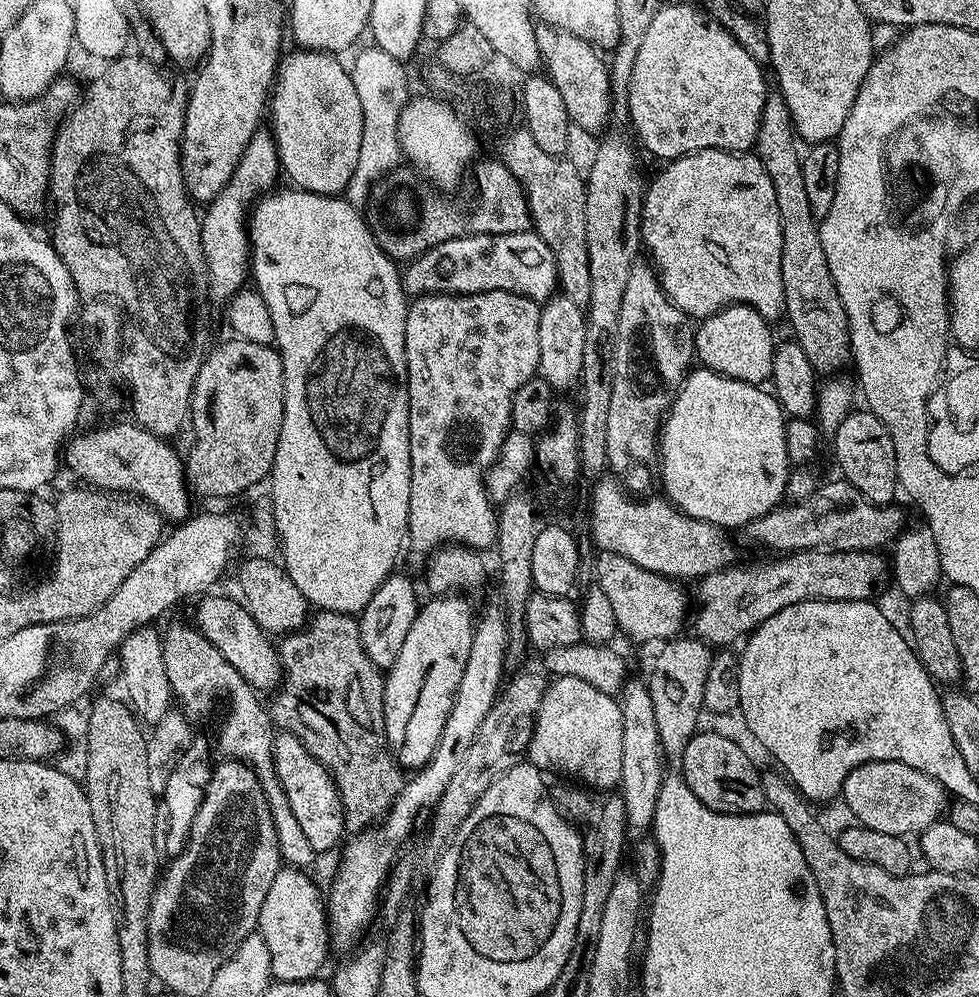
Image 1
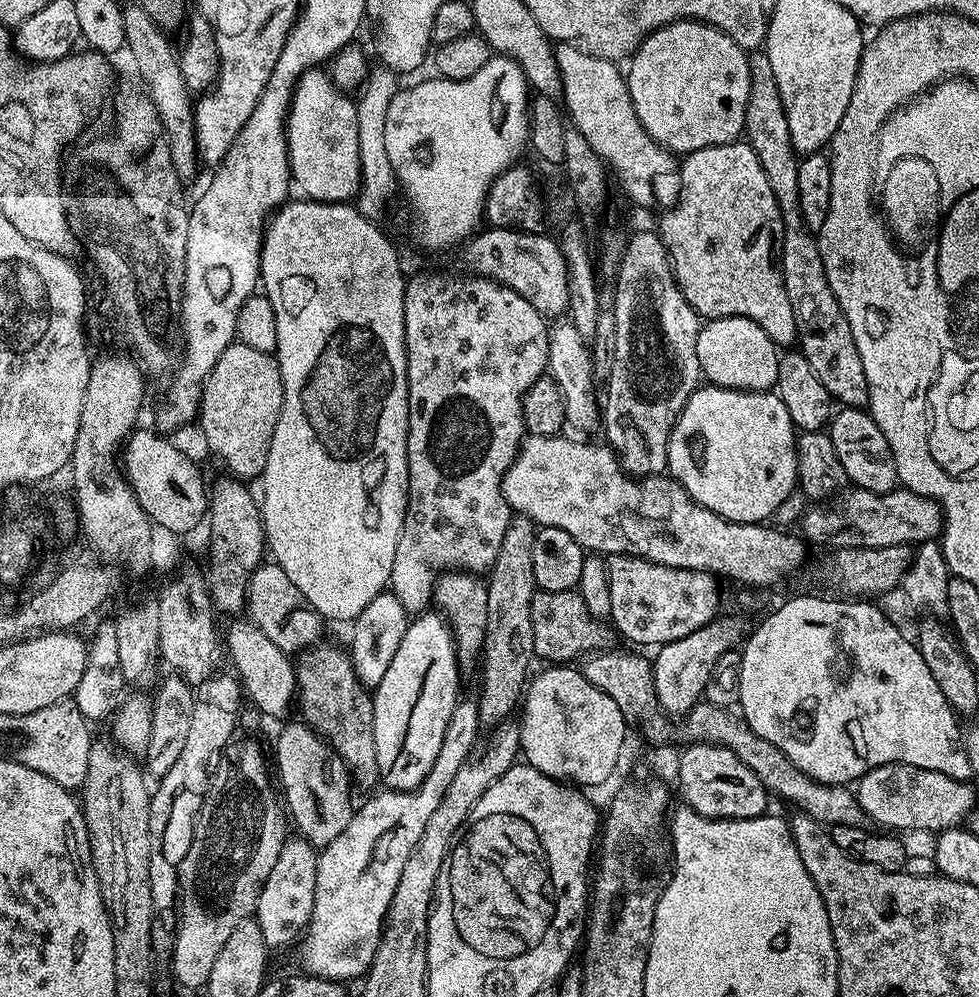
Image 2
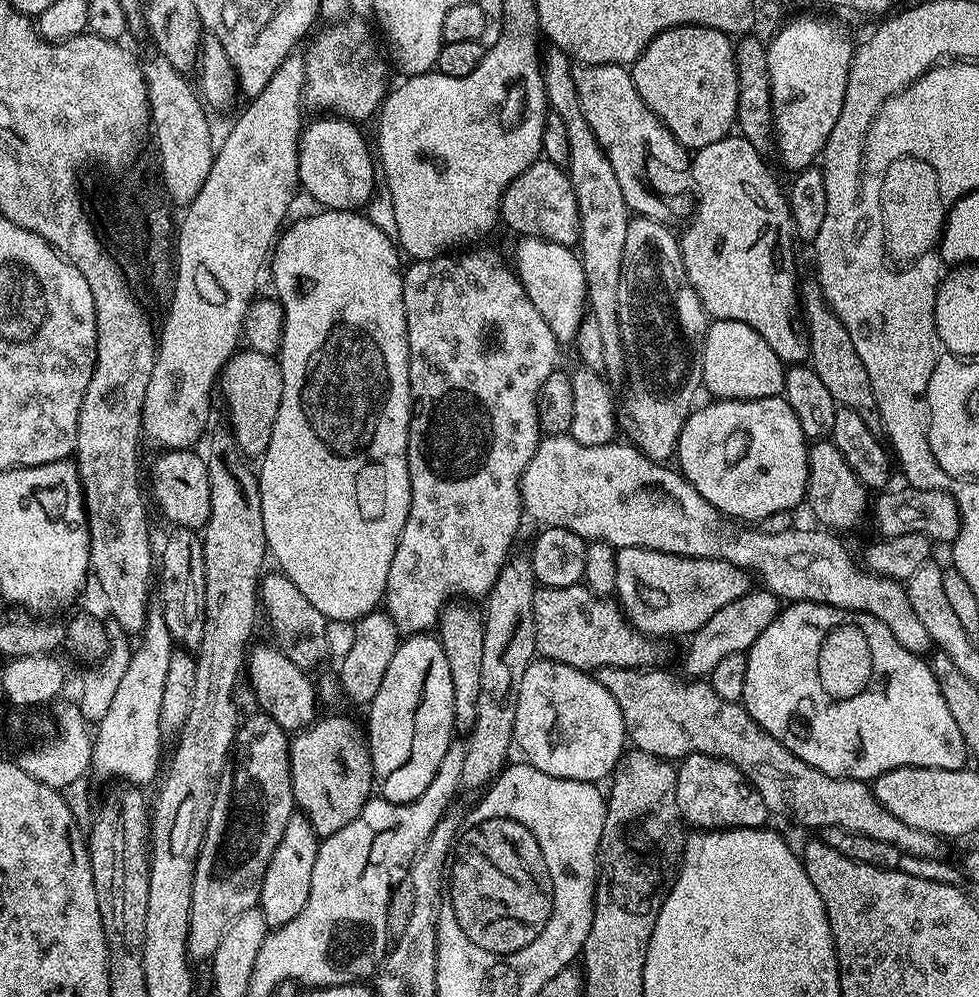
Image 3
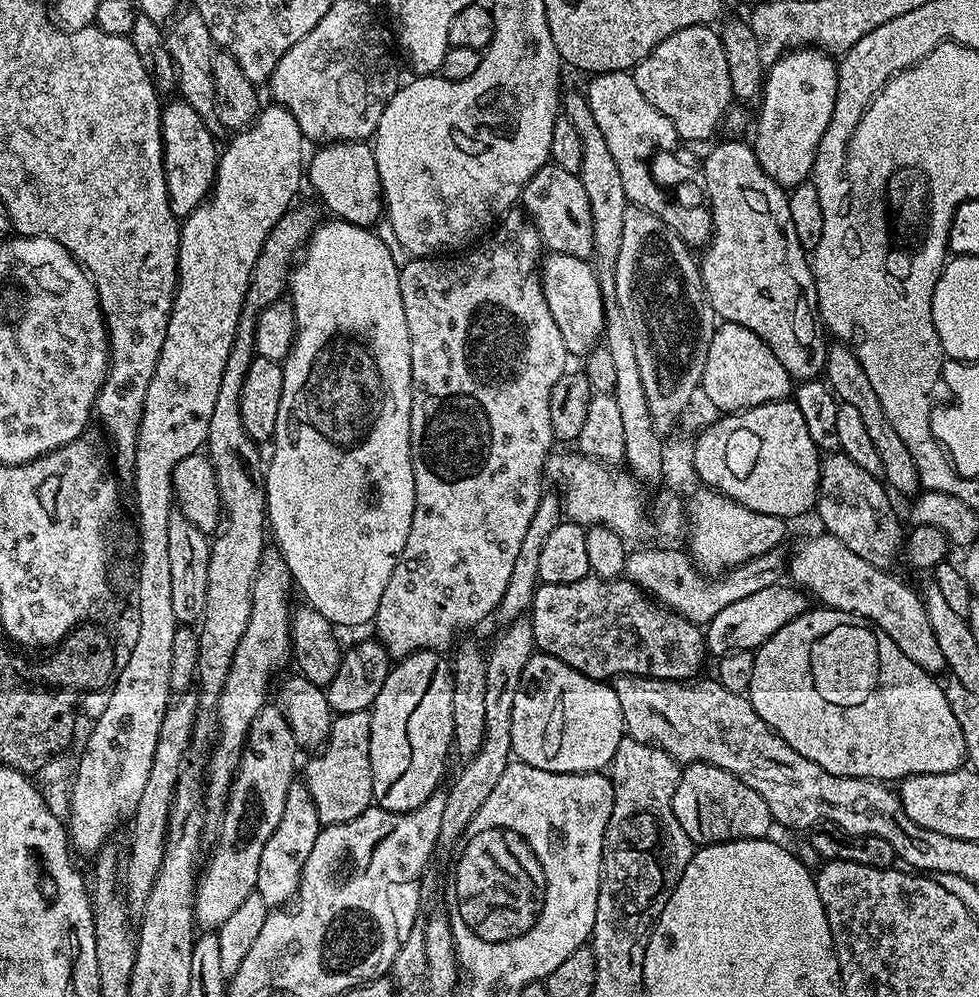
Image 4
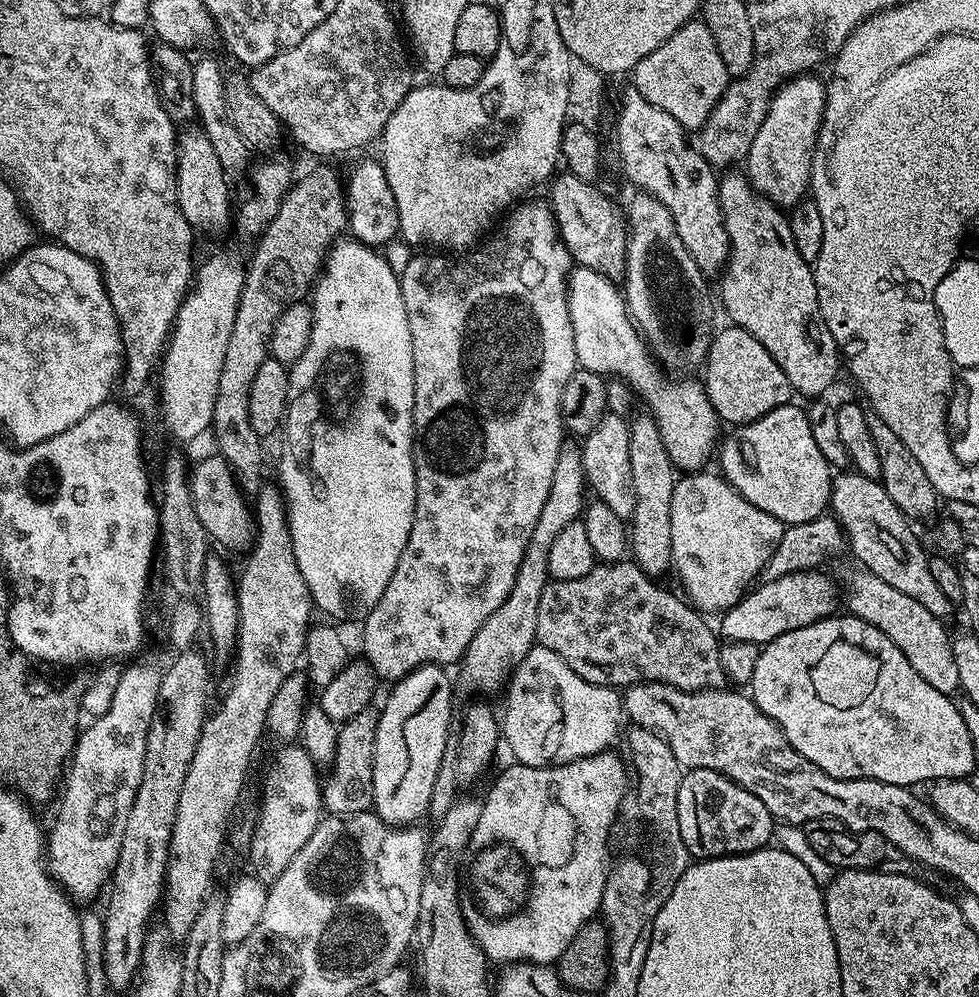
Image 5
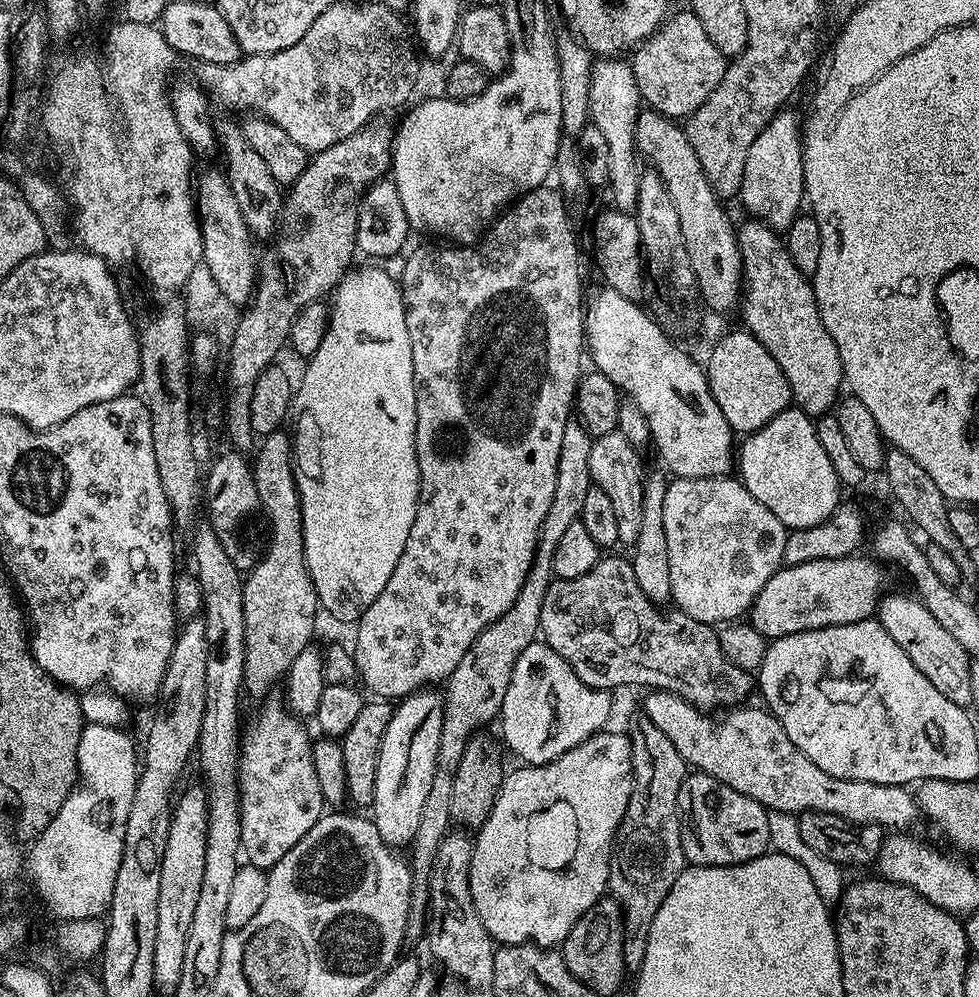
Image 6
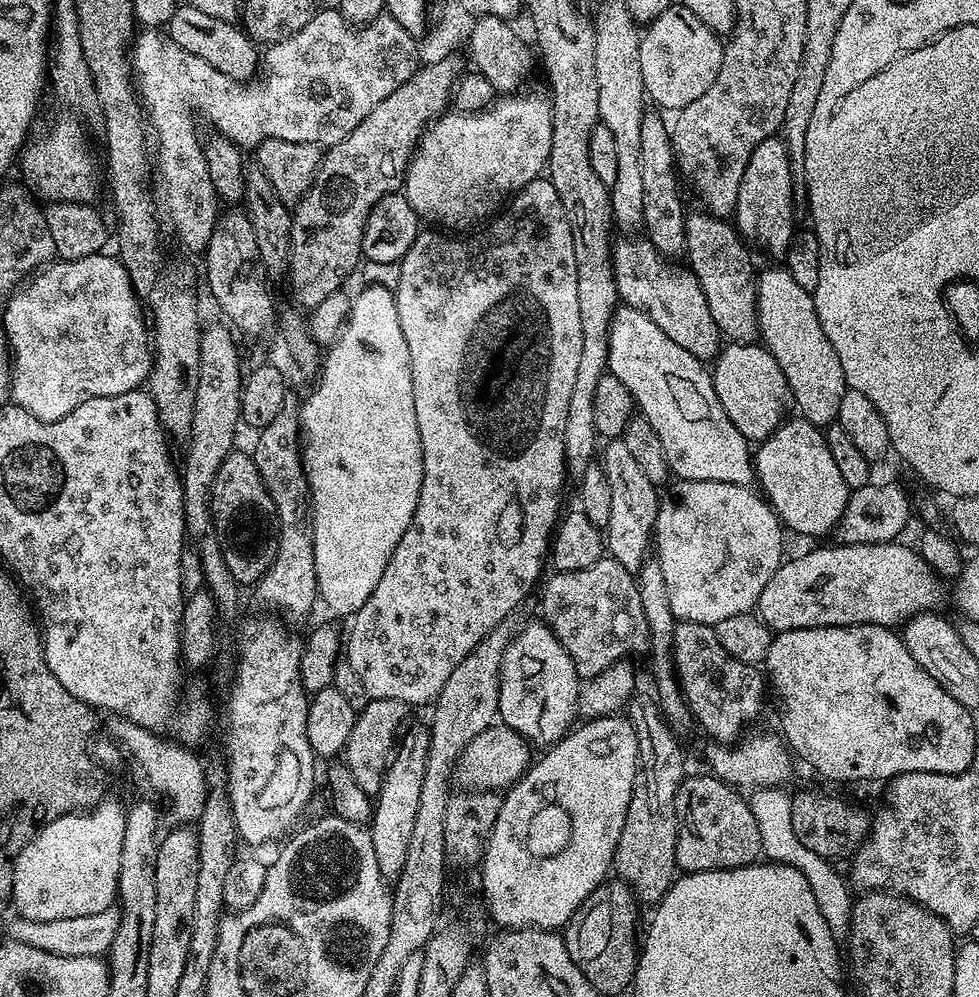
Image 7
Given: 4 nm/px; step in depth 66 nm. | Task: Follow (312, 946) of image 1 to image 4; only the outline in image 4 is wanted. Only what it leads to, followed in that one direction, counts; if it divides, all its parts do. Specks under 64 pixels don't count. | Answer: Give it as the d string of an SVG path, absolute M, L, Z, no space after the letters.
M294 782L288 787L281 822L274 834L270 834L266 846L262 846L262 858L258 866L255 891L262 902L268 904L269 909L275 910L287 905L295 897L300 885L302 866L306 866L306 858L310 858L310 850L314 850L314 842L318 839L321 827L318 810L314 810L314 798L310 798L303 782Z

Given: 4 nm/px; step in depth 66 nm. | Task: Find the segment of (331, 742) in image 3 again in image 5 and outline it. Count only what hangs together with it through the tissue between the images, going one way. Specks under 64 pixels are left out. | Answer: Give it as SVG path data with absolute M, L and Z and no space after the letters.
M370 706L362 714L343 721L338 734L338 750L334 762L322 780L325 813L332 816L357 816L372 808L374 798L374 738L378 734L379 711Z

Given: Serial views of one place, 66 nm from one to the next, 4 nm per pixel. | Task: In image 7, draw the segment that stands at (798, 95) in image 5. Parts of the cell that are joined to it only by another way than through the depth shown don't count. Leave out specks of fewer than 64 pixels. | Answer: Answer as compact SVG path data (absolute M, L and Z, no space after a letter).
M773 138L762 142L758 146L758 150L754 150L754 154L750 154L750 162L746 162L746 174L742 174L742 186L738 186L738 202L736 203L736 211L734 213L734 227L737 232L745 241L753 242L757 240L758 243L764 244L764 248L772 256L780 256L780 258L787 257L788 248L792 244L792 237L794 235L794 227L792 228L792 207L794 207L794 201L792 199L792 185L794 181L792 179L792 167L788 161L788 151L784 145L783 139Z

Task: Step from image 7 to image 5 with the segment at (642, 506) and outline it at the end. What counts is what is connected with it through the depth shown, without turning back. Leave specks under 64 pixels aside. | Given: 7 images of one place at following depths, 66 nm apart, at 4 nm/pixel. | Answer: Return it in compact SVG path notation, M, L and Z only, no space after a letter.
M605 414L590 430L588 436L583 437L580 453L584 463L584 479L587 485L596 491L595 495L603 504L610 506L614 514L624 521L631 521L634 514L634 486L630 478L630 440L628 434L629 421L622 416Z

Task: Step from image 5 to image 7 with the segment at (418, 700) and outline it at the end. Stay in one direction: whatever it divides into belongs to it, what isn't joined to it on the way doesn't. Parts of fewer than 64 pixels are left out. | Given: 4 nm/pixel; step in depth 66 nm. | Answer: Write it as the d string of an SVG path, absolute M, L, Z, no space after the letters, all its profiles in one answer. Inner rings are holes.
M416 724L399 737L396 751L380 781L380 795L375 797L370 831L374 842L374 854L378 857L378 870L384 879L394 882L406 866L406 849L410 847L410 833L414 817L418 814L418 798L422 794L422 778L428 761L428 729ZM409 731L409 732L408 732ZM408 732L408 733L407 733Z

